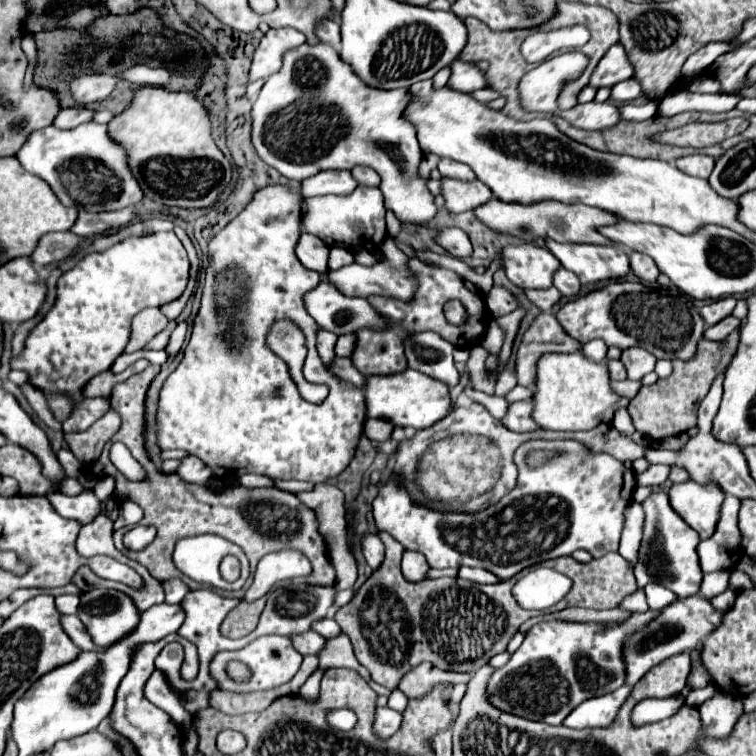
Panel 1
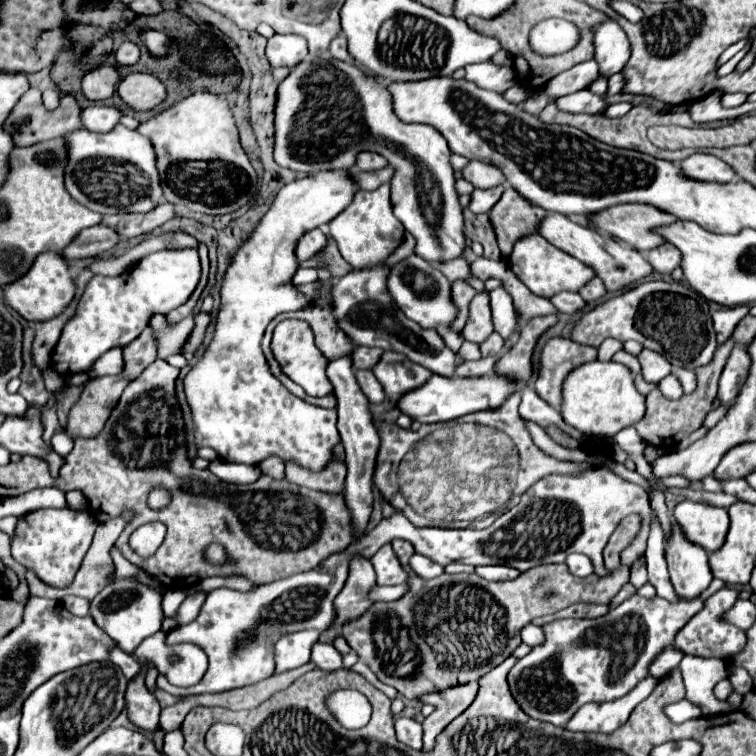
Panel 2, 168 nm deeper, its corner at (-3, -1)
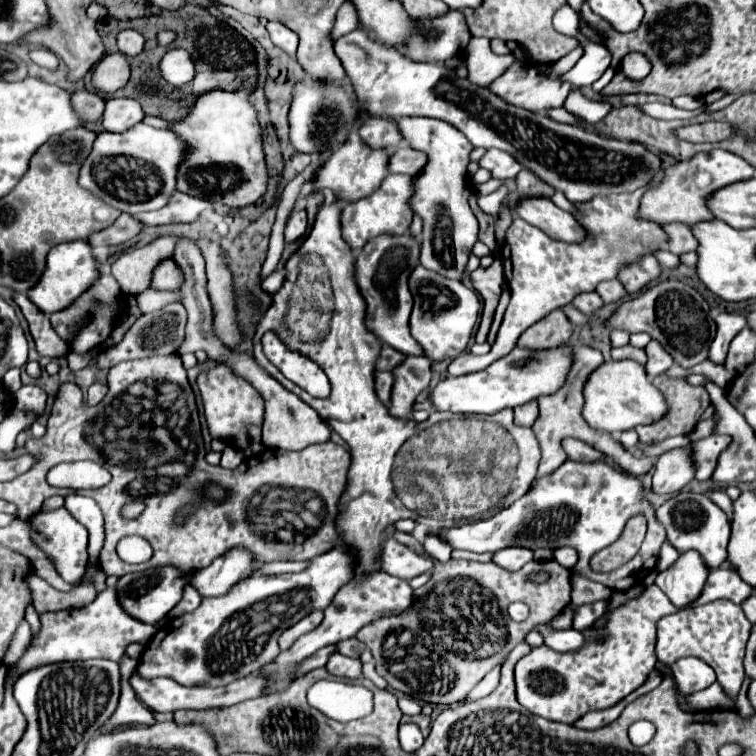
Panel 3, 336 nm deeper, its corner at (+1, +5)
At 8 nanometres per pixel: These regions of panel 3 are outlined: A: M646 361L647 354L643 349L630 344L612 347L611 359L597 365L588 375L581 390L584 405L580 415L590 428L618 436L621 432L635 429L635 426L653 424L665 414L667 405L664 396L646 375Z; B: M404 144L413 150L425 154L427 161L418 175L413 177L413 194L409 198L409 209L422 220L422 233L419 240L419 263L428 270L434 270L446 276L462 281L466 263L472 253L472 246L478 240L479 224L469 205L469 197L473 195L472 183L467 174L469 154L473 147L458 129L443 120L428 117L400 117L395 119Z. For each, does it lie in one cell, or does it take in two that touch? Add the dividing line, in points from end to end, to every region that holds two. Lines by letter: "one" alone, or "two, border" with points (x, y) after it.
A: two, border (611, 359), (628, 358), (644, 365)
B: one

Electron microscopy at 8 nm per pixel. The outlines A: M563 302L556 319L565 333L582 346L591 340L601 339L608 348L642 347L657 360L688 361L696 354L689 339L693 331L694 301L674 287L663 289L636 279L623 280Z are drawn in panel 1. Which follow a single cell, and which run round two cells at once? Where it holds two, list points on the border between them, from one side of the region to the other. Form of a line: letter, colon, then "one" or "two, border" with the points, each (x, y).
A: one

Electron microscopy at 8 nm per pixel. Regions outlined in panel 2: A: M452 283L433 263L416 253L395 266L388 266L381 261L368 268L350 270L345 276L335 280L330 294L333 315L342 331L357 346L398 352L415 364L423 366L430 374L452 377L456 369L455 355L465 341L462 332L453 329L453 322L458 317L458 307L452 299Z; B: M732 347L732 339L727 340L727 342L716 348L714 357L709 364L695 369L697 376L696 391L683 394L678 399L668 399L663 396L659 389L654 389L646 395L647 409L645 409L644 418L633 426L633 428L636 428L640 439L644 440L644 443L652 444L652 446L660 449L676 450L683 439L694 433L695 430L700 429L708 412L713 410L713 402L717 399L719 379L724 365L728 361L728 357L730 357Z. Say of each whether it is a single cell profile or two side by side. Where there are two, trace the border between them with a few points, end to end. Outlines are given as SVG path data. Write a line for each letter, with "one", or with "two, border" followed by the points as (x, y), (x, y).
A: two, border (391, 266), (386, 284), (392, 300), (409, 319), (422, 327), (433, 329), (455, 354)
B: one

